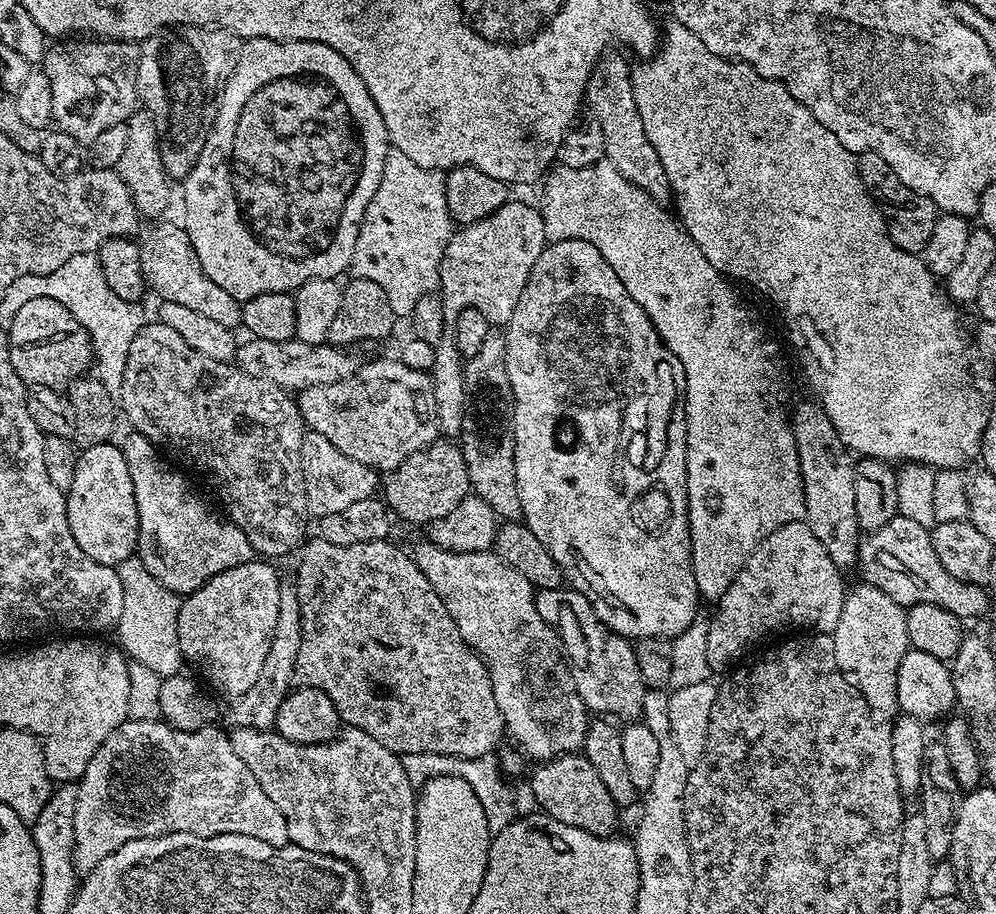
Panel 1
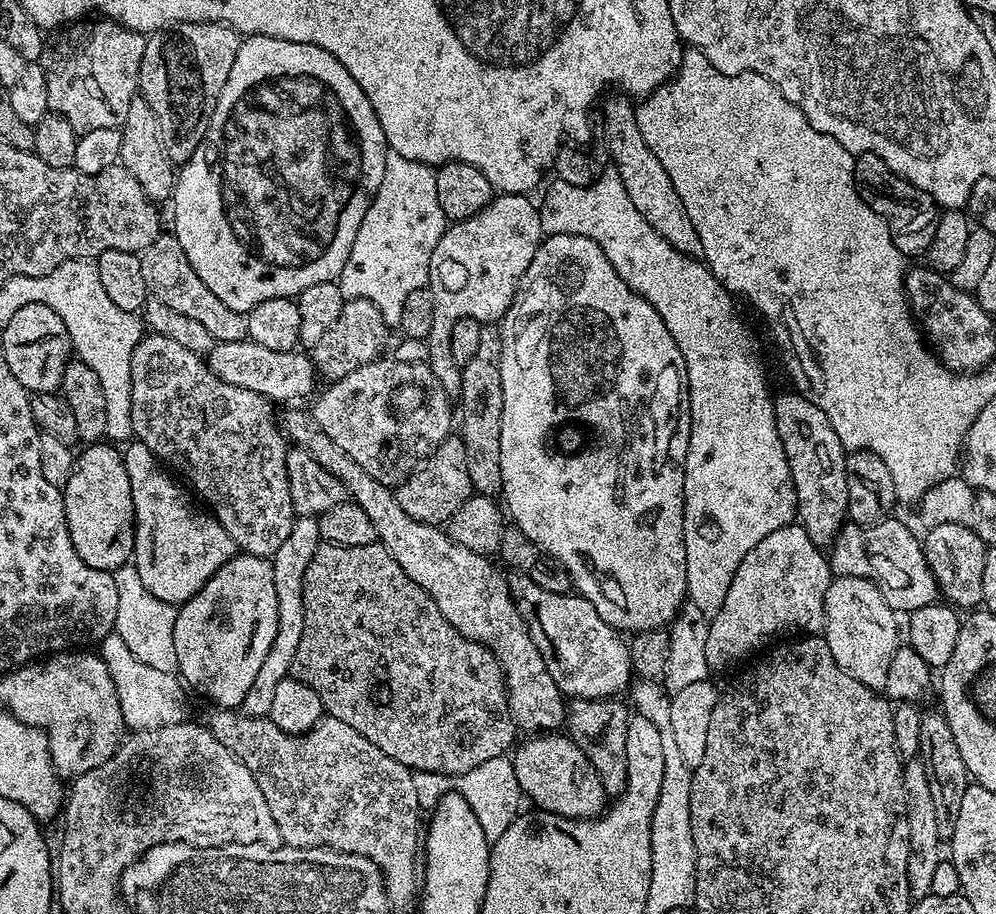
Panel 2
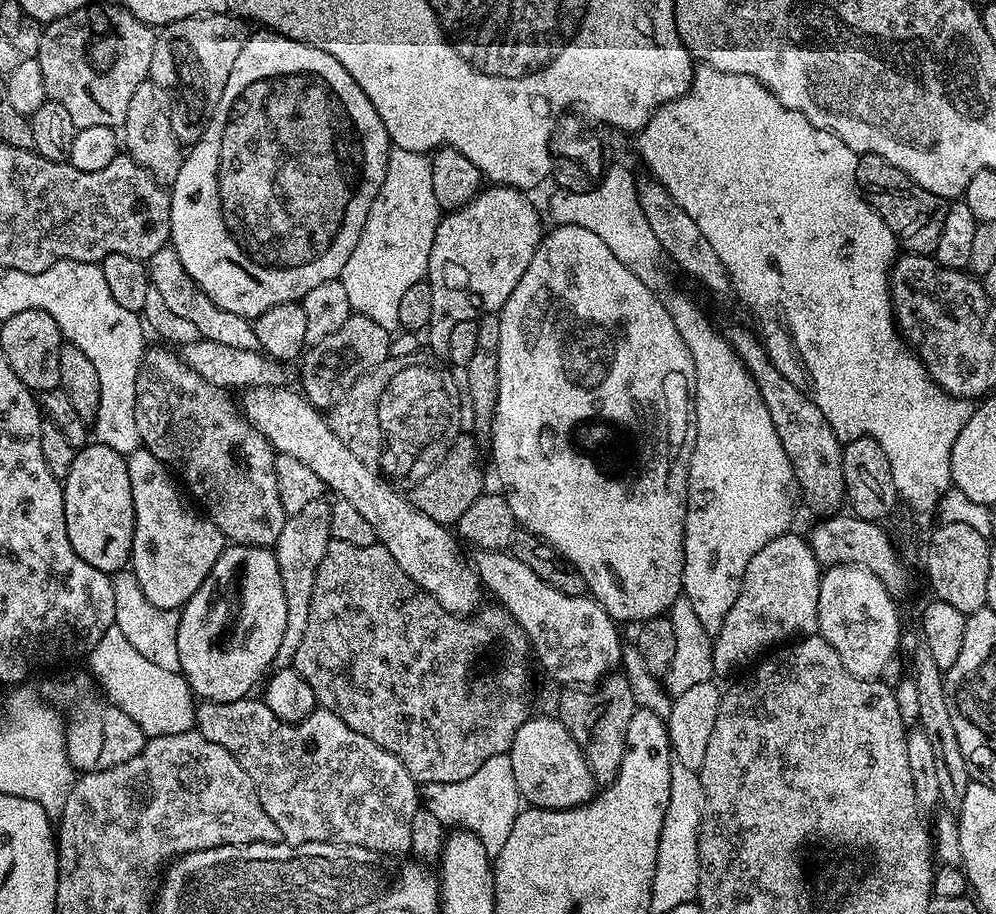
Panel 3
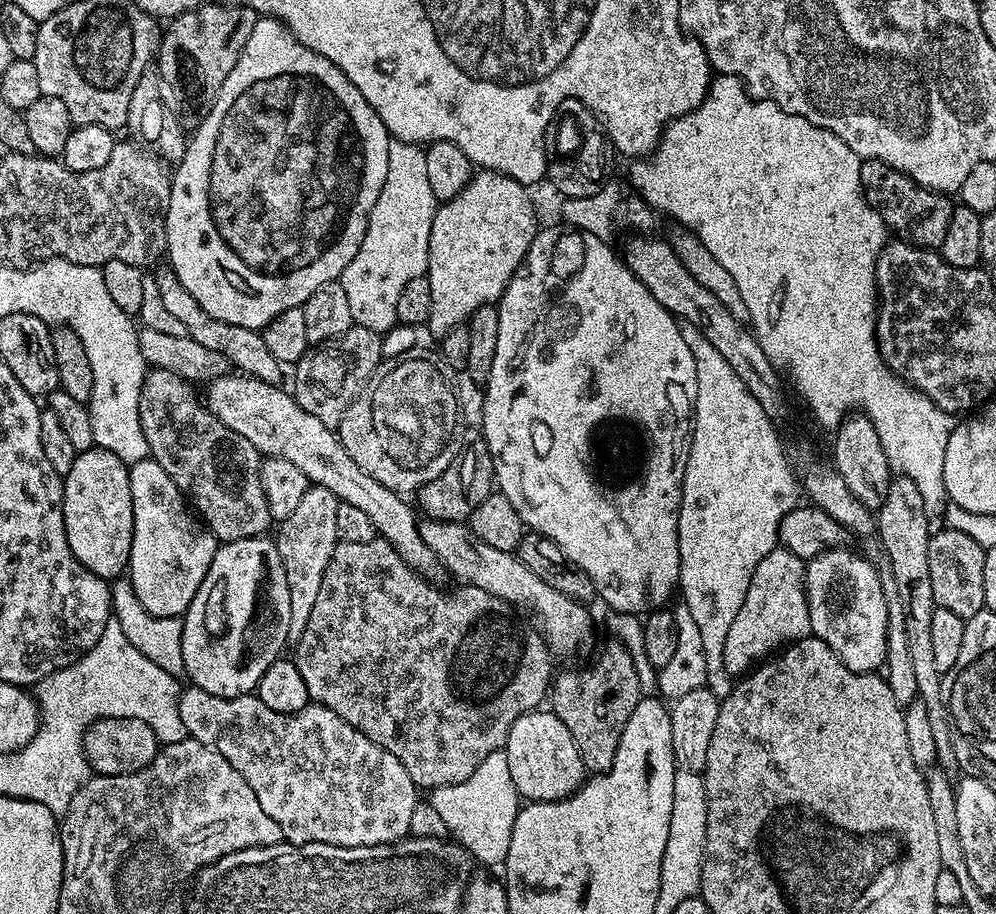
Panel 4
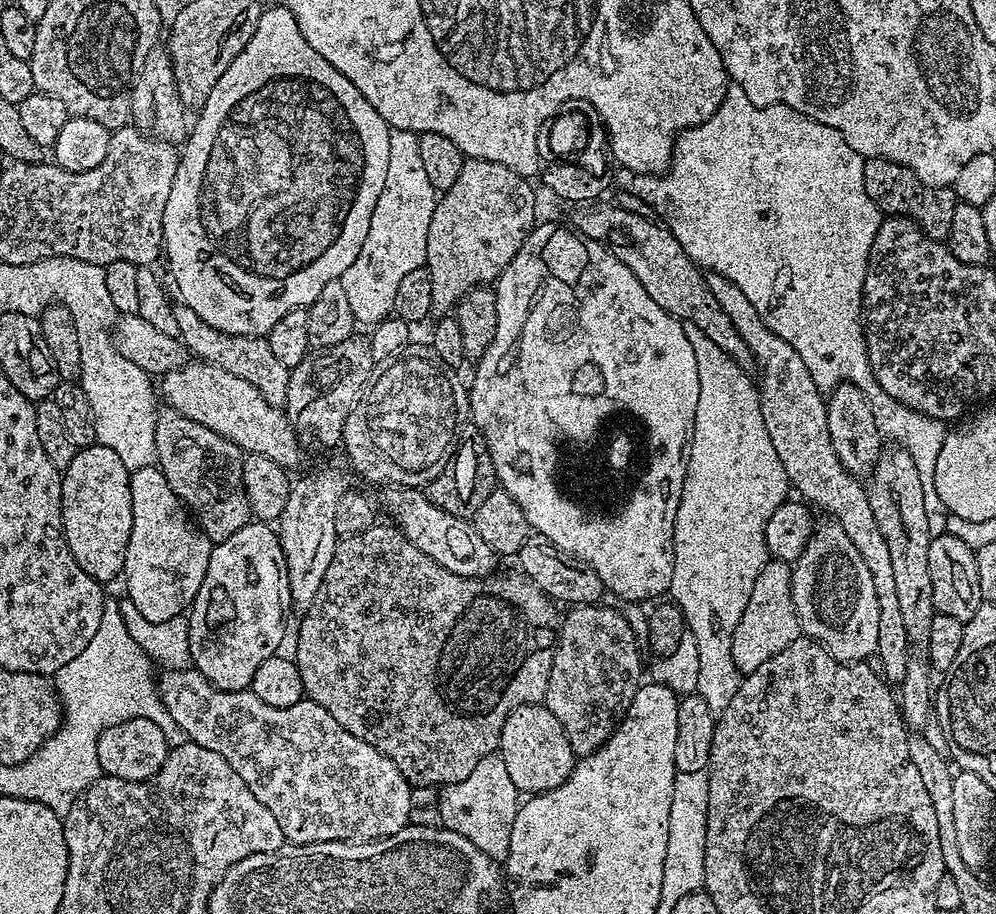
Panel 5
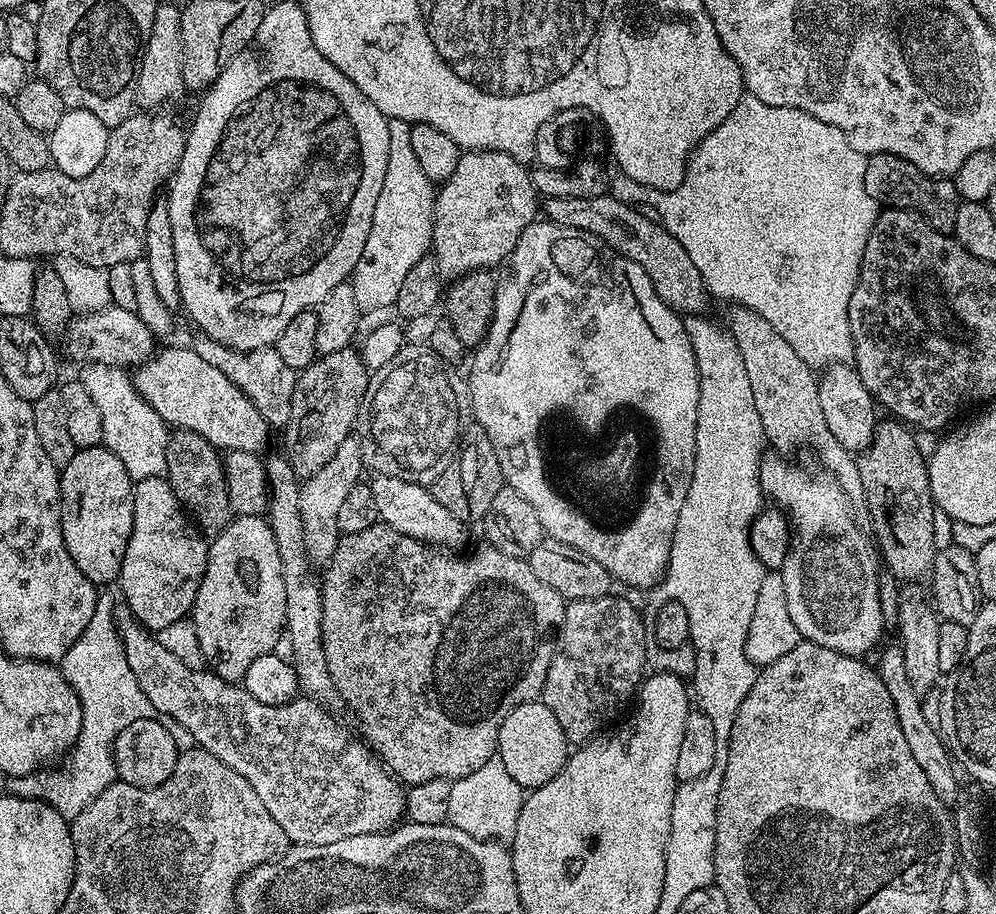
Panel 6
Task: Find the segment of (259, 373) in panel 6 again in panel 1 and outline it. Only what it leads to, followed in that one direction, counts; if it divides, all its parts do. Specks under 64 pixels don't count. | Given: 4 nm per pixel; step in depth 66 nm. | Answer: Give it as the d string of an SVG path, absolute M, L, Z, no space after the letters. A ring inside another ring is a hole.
M157 223L148 232L145 240L139 241L140 257L142 258L142 274L144 283L149 289L157 292L160 300L179 302L197 314L218 322L221 326L236 330L241 327L241 301L235 300L222 286L217 286L206 278L206 270L202 270L202 262L198 262L198 254L190 242L190 234L183 223ZM157 227L157 228L156 228Z

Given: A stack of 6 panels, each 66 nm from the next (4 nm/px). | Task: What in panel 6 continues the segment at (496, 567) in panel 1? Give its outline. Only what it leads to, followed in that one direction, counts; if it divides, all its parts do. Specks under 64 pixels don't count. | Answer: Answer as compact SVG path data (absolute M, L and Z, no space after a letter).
M195 347L163 348L135 369L134 383L143 400L150 402L150 406L164 419L165 424L176 430L198 434L206 438L206 442L210 442L217 450L259 453L260 447L268 440L270 425L262 414L258 414L258 410L248 401L246 394L242 394L242 390L238 390L238 386L234 386L234 382L230 382L230 378L226 378L226 374L222 374L218 366L210 366L210 362L198 358Z

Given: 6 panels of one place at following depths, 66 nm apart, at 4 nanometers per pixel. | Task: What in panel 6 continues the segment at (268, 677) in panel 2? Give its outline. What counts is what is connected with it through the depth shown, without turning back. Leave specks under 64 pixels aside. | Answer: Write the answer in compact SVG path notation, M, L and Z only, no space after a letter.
M350 435L346 442L342 442L342 446L338 446L334 458L330 458L330 462L326 462L326 466L322 466L318 474L307 477L300 485L298 510L302 518L304 545L308 551L308 559L313 565L324 566L332 559L336 543L342 535L338 530L338 510L346 494L350 494L355 484L361 483L363 462L360 441L355 435Z

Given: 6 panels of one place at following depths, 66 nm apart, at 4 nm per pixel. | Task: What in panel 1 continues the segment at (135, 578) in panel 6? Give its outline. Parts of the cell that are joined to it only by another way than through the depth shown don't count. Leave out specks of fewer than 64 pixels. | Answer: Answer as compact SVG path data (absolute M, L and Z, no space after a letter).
M128 430L118 446L134 482L140 523L136 539L138 555L146 570L150 570L166 590L177 594L196 592L212 576L222 574L222 570L249 564L254 559L248 535L233 520L223 515L215 516L192 489L191 482L183 476L185 473L169 463L161 449L151 444L141 432Z

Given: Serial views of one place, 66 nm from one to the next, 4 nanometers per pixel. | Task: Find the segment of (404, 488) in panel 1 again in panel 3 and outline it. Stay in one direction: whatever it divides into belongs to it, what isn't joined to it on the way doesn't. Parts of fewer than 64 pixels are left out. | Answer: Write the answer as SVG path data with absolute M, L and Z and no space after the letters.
M457 435L440 465L411 489L412 505L422 510L422 514L434 518L434 522L445 526L455 525L462 518L462 514L466 514L466 509L486 491L484 468L480 465L480 452L476 449L477 437L472 436Z

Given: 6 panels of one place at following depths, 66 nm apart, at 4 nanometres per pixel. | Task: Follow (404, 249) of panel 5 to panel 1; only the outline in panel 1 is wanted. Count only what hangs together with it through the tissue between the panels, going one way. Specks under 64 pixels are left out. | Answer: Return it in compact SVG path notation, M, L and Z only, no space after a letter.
M389 147L382 182L366 206L350 272L357 280L378 282L398 318L411 317L414 302L422 294L436 292L440 283L442 254L450 242L454 225L446 206L445 173L435 168L418 166L402 150Z

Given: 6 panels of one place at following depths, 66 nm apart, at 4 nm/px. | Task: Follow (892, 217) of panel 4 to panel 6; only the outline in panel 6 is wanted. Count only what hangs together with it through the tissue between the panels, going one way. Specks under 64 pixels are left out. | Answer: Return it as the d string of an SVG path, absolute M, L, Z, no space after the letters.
M874 154L866 159L866 194L874 198L877 205L889 208L909 208L929 220L939 232L951 234L954 218L958 218L961 198L956 189L955 179L927 176L918 166L898 158L898 154Z

